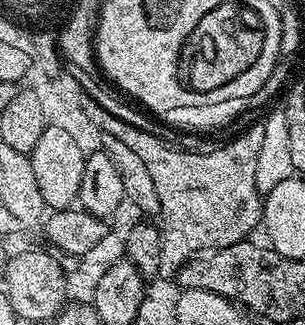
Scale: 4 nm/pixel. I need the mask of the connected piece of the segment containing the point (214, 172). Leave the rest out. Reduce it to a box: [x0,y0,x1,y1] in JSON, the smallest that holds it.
[85,99,263,270]

